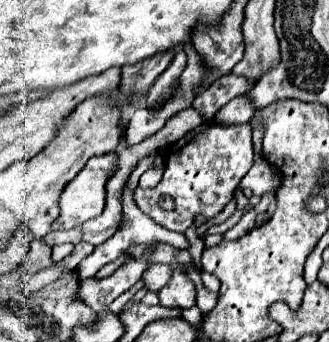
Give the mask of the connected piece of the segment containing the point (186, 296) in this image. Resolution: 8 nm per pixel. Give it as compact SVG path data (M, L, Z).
M181 264L171 266L169 282L159 290L159 304L167 308L191 308L195 306L195 284L183 272Z

